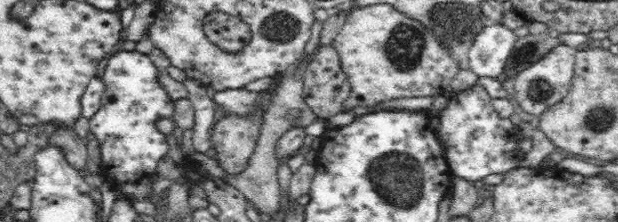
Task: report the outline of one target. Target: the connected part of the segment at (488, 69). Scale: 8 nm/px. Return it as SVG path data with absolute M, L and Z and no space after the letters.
M488 23L475 37L468 57L470 69L479 77L504 81L504 71L515 42L513 30L503 24Z

